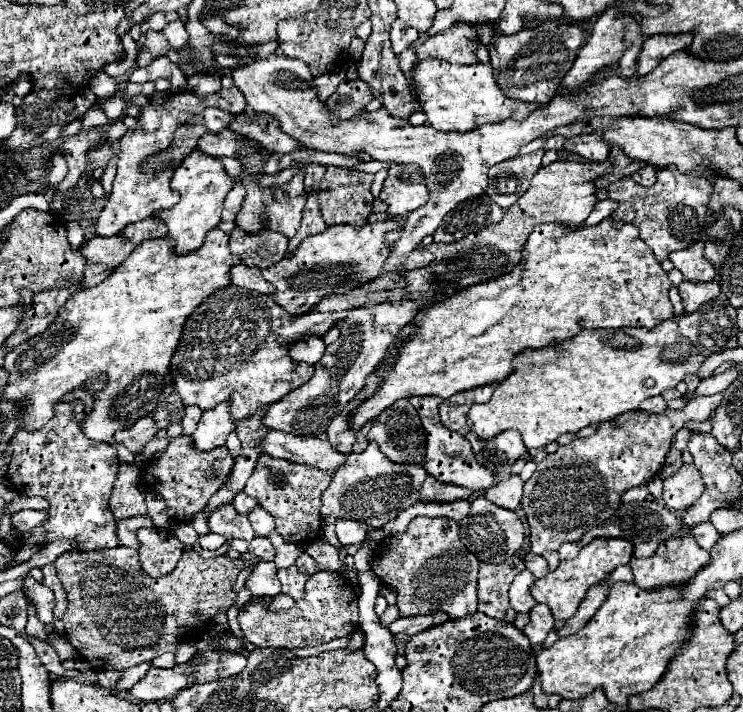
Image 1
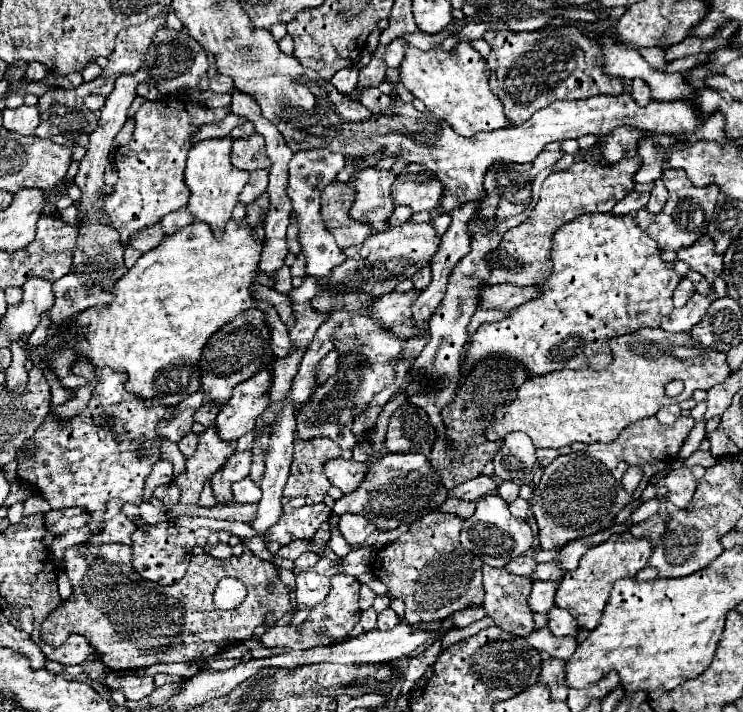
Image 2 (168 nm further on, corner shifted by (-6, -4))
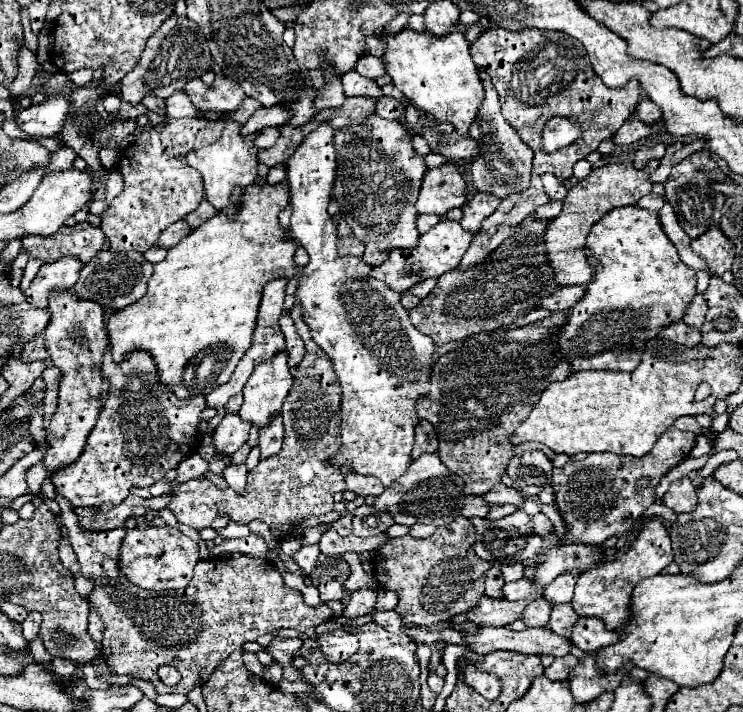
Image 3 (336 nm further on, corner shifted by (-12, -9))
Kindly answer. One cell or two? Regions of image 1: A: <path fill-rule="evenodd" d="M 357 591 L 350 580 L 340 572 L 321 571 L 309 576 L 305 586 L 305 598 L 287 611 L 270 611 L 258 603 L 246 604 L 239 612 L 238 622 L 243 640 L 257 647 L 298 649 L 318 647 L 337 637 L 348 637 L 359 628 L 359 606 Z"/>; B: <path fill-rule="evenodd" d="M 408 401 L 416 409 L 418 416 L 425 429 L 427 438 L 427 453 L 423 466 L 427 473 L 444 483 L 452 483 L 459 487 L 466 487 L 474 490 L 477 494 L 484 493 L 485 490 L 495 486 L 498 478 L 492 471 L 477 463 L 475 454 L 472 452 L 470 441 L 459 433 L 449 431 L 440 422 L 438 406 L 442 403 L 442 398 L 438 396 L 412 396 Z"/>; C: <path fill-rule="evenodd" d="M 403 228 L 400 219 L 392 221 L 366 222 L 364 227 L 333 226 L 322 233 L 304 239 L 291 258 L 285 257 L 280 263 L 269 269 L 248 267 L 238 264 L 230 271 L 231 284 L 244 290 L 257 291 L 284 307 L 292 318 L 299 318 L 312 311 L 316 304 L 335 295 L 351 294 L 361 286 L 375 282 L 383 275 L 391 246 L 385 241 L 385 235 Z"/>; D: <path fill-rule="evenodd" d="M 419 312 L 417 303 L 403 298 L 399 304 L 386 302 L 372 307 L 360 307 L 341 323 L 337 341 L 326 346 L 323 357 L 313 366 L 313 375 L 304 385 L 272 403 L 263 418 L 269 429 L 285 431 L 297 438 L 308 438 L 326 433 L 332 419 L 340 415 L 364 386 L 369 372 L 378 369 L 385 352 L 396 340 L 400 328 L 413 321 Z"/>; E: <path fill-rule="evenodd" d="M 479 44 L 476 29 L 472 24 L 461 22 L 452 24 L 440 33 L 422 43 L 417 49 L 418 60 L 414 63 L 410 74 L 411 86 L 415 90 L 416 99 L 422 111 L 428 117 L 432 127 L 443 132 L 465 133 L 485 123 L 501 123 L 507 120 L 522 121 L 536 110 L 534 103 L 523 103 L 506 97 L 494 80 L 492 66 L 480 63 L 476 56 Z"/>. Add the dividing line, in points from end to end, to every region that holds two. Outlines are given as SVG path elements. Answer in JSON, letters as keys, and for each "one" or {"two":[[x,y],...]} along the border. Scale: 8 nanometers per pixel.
{"A":"one","B":"one","C":{"two":[[261,270],[261,274],[275,289],[275,292],[271,295]]},"D":"one","E":{"two":[[418,60],[434,56],[457,64],[479,62]]}}

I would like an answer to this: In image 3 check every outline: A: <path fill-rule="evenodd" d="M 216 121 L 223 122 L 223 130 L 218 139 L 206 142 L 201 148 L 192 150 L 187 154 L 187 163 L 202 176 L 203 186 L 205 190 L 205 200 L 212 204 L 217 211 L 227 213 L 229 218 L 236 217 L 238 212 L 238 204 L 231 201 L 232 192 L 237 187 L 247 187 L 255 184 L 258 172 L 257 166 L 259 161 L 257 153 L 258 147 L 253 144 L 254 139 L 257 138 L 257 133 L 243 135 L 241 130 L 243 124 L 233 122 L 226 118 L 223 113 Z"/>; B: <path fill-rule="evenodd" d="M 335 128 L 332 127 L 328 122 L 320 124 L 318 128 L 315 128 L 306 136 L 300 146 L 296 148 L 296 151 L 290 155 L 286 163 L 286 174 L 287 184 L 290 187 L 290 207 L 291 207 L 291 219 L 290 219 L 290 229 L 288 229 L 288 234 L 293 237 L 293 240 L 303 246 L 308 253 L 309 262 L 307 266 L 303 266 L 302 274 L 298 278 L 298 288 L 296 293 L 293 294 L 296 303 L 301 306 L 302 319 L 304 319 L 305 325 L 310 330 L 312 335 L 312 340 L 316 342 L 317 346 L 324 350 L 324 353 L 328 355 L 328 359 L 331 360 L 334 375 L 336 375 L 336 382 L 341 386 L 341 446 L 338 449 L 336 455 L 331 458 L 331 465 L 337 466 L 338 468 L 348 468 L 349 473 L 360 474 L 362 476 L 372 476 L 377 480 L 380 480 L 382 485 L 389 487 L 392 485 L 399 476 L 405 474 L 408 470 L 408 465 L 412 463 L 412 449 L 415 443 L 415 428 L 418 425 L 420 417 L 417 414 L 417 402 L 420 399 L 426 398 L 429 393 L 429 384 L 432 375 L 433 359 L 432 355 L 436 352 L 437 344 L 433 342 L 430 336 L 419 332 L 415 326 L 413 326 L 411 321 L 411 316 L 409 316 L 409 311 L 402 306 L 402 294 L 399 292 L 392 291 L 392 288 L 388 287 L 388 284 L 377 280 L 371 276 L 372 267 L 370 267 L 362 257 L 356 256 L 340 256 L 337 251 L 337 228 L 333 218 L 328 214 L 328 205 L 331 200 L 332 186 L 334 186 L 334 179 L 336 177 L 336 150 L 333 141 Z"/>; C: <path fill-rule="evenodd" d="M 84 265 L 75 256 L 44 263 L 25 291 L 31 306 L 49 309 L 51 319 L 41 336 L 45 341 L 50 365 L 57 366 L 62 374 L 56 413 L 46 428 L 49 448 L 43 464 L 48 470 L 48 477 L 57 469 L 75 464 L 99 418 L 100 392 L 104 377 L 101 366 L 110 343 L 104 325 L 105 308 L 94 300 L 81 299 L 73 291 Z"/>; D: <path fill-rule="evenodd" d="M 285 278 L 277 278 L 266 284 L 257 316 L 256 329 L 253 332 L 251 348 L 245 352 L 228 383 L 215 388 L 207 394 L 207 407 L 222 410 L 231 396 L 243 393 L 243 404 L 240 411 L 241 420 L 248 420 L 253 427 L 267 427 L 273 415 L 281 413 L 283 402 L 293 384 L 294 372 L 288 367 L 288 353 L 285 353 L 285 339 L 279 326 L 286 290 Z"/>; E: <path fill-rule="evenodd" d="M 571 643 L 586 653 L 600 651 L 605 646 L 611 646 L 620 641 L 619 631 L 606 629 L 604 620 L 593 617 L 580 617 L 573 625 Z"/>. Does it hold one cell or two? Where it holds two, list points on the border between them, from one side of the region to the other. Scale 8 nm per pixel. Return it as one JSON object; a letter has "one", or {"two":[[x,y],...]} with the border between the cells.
{"A":"one","B":"one","C":{"two":[[72,289],[54,290],[47,297],[47,307]]},"D":{"two":[[284,351],[280,350],[269,359],[262,361],[243,385],[243,392]]},"E":"one"}

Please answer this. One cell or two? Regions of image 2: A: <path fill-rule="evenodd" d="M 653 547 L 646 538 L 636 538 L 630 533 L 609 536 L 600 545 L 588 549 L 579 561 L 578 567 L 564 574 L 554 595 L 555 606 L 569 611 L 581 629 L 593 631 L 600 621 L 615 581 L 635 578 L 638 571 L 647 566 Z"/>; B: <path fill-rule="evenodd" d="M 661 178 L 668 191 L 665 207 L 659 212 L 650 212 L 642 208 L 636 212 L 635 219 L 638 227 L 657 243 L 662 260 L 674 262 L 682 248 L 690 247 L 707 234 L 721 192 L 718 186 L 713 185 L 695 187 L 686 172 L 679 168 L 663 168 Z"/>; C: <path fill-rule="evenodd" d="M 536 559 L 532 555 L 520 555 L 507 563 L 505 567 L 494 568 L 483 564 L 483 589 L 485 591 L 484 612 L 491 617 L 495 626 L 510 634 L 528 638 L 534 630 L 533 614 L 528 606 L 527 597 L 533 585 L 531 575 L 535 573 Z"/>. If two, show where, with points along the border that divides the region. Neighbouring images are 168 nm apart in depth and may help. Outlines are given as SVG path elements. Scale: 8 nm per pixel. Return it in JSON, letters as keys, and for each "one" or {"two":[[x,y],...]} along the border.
{"A":"one","B":"one","C":{"two":[[504,567],[515,574],[530,576]]}}

